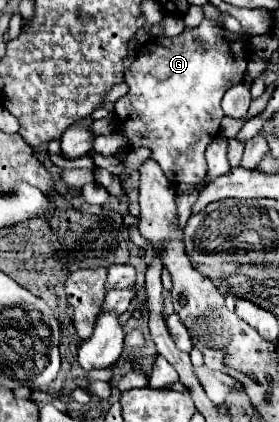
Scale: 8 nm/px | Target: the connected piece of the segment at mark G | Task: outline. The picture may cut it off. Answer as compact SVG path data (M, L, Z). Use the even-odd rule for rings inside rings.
M204 18L200 26L186 28L174 38L152 38L136 54L134 64L126 72L130 92L116 102L116 126L130 138L128 148L146 146L160 164L166 178L174 184L198 184L206 176L206 146L220 134L224 112L220 100L234 82L244 82L250 58L250 34L234 34L214 20Z

